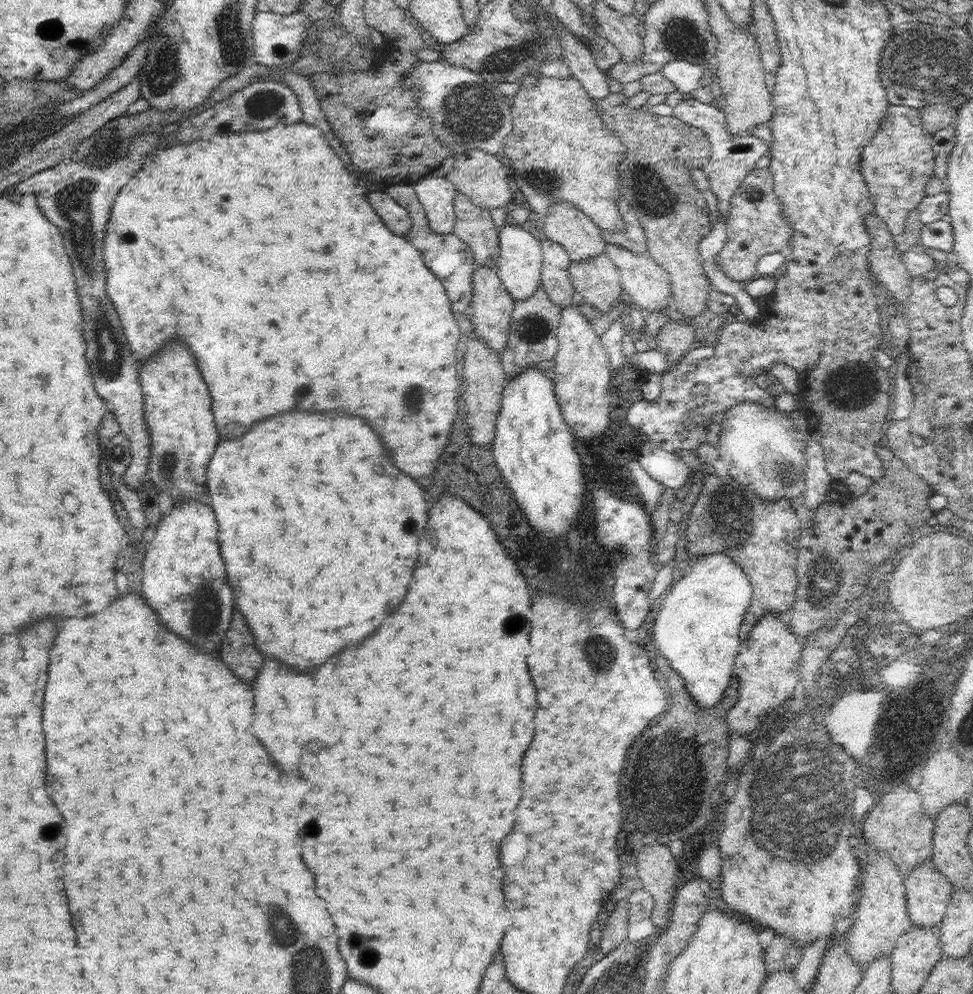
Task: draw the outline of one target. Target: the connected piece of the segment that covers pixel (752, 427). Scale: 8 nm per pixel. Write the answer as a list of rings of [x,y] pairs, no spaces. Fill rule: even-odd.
[[[741,402],[727,410],[721,424],[718,450],[720,457],[728,464],[732,479],[764,501],[800,497],[805,490],[806,443],[811,438],[809,422],[803,413],[801,409],[784,412],[775,406],[762,406],[757,402]]]

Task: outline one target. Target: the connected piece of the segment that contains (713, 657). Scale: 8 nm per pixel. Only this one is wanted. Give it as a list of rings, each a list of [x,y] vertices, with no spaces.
[[[712,554],[696,558],[676,583],[664,593],[657,605],[657,616],[647,630],[654,630],[653,642],[668,664],[684,679],[685,688],[697,705],[712,708],[722,700],[725,692],[735,683],[733,666],[742,640],[738,636],[746,611],[753,597],[753,588],[746,573],[726,554]]]

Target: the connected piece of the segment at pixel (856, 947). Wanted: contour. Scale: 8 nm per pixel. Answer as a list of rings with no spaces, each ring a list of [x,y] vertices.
[[[881,850],[870,854],[865,862],[866,876],[859,881],[860,897],[845,935],[848,954],[863,974],[871,962],[891,954],[898,937],[912,925],[907,909],[905,875],[898,870],[889,854]]]

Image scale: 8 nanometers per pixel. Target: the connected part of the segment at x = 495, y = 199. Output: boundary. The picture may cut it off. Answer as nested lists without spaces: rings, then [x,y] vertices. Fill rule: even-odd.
[[[472,149],[455,157],[454,166],[445,177],[454,184],[456,190],[463,192],[476,206],[491,210],[511,207],[514,191],[511,173],[510,166],[502,156],[488,155],[486,151]]]

